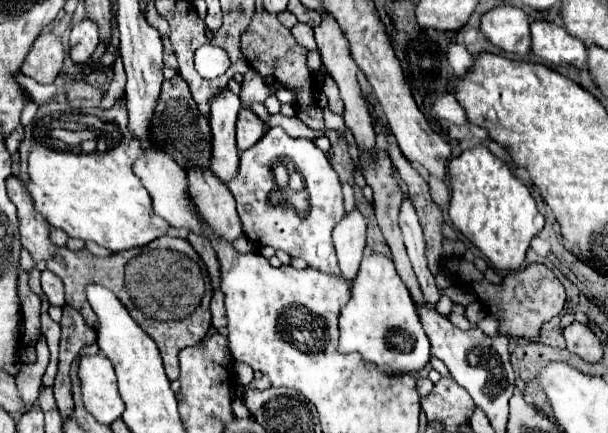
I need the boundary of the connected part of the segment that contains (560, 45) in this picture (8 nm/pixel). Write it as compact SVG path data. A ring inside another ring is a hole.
M545 20L531 22L531 52L549 64L573 64L573 66L581 68L587 62L587 56L585 56L587 46L581 40L567 34L563 26L555 26L555 24L545 22Z

